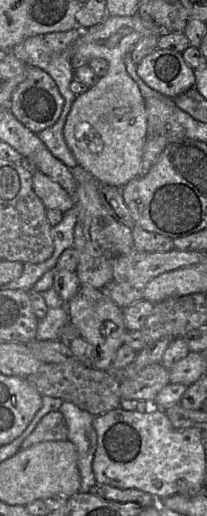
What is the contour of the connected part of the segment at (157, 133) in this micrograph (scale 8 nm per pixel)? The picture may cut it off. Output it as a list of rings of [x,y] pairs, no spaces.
[[[131,55],[126,56],[125,63],[127,72],[137,83],[144,98],[147,116],[147,135],[137,175],[140,177],[148,173],[168,144],[187,136],[184,126],[177,119],[177,106],[173,99],[151,89],[141,80]]]

